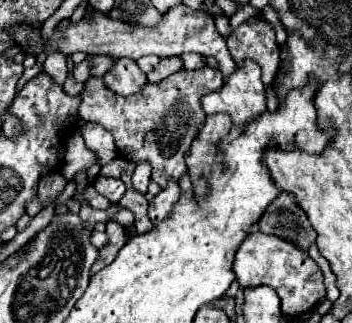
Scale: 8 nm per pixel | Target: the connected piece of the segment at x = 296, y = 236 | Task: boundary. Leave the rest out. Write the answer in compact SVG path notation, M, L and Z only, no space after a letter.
M280 192L278 198L266 208L258 220L258 230L288 240L304 252L308 252L310 244L314 244L318 238L310 226L310 220L306 218L306 212L294 202L294 194L286 192Z

